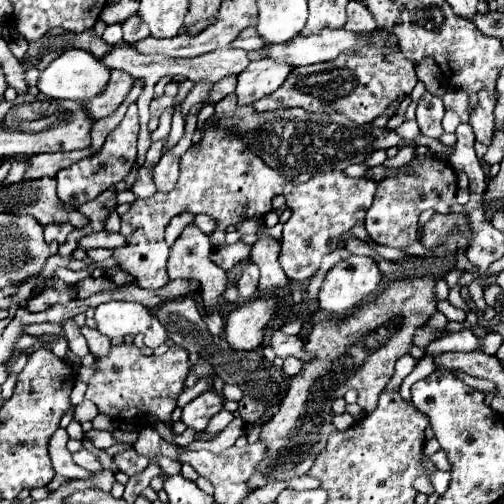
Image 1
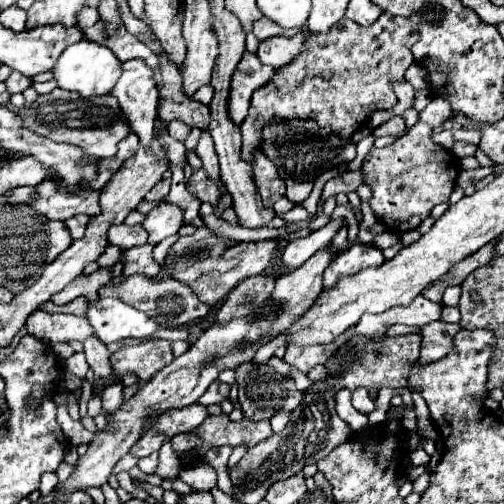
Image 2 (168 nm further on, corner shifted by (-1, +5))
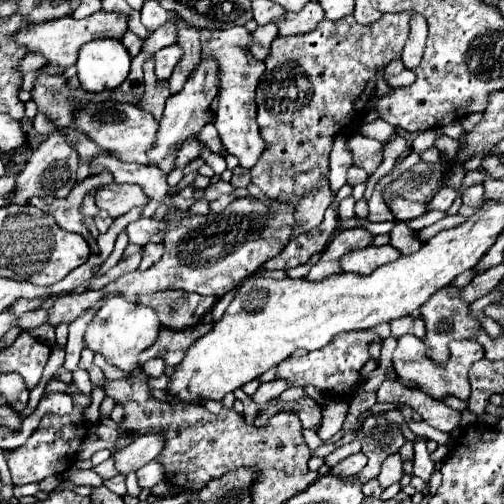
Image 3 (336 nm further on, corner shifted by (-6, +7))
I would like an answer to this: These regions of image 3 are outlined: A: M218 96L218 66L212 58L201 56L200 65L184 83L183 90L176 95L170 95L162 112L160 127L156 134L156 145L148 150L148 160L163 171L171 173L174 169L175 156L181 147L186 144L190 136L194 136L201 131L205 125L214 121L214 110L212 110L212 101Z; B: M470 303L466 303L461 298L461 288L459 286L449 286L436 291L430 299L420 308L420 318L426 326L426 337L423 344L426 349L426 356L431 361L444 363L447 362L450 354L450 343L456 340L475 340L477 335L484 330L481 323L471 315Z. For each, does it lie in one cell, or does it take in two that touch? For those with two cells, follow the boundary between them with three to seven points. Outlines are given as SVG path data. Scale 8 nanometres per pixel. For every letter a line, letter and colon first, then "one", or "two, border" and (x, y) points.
A: one
B: one

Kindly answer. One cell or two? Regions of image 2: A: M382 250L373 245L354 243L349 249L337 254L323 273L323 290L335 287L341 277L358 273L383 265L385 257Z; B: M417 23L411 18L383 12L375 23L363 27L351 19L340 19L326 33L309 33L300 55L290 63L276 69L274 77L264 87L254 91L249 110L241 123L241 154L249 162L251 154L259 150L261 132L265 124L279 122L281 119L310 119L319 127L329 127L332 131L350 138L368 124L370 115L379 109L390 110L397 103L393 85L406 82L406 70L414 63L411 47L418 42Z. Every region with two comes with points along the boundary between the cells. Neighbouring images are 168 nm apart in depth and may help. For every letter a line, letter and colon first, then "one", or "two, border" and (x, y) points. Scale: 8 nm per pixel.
A: one
B: one

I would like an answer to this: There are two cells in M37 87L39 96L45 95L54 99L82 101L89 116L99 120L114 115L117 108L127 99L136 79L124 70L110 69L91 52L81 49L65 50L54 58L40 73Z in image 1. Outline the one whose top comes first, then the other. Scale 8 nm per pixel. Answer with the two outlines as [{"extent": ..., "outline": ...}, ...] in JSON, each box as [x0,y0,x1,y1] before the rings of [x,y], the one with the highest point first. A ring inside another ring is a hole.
[{"extent":[37,49,112,101],"outline":[[[81,49],[65,50],[57,58],[54,58],[41,71],[37,87],[40,90],[39,96],[45,95],[54,99],[67,99],[74,101],[91,101],[100,96],[105,87],[108,87],[112,69],[104,64],[91,52]]]},{"extent":[85,69,136,120],"outline":[[[112,69],[108,87],[100,96],[96,96],[91,101],[85,101],[85,110],[94,120],[99,120],[106,116],[114,115],[117,108],[127,99],[133,87],[135,87],[136,79],[124,70]]]}]

